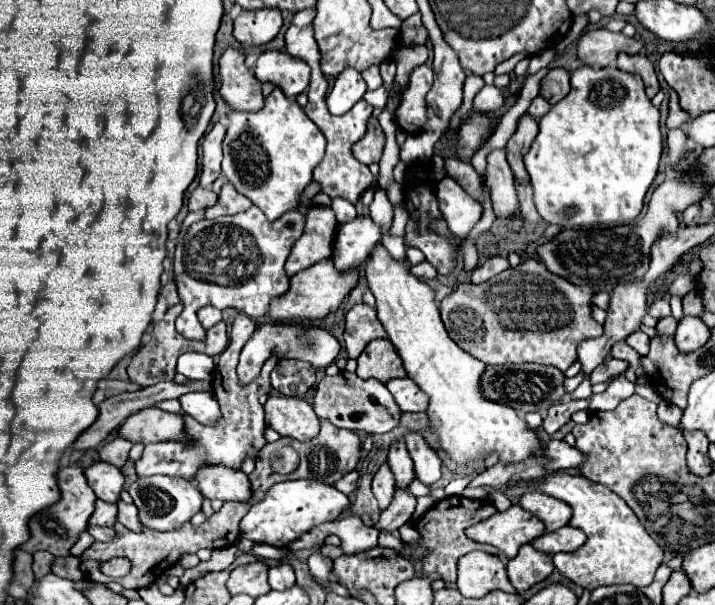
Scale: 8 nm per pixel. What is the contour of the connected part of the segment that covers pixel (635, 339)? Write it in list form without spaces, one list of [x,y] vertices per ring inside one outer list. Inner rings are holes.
[[[637,330],[631,336],[627,336],[627,344],[633,346],[639,354],[647,354],[649,352],[649,336],[643,330]]]

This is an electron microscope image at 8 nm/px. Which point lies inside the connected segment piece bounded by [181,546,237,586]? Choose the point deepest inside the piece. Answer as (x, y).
(221, 558)

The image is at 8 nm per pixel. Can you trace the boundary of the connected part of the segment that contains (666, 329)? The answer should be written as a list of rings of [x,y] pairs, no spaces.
[[[667,316],[667,318],[659,320],[657,326],[655,326],[655,330],[661,332],[663,336],[673,336],[675,334],[675,328],[677,328],[677,320],[673,316]]]

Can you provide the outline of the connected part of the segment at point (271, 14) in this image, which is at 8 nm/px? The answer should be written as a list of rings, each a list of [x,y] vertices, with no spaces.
[[[261,8],[261,10],[253,10],[253,12],[243,10],[233,22],[233,36],[245,46],[263,46],[277,36],[281,24],[283,24],[281,12],[275,10],[275,8]]]

